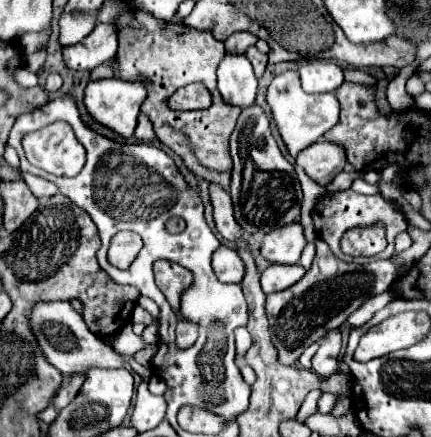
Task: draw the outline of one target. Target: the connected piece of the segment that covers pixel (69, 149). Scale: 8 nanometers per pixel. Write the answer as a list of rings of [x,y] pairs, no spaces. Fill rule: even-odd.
[[[54,121],[40,131],[26,133],[22,137],[22,147],[32,165],[58,177],[74,177],[82,171],[86,161],[84,147],[64,121]]]

